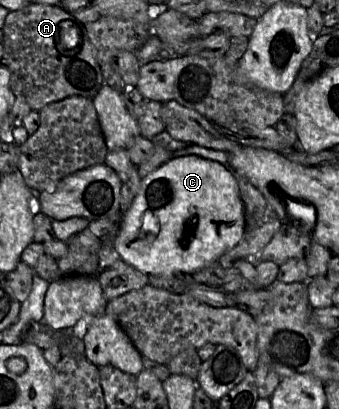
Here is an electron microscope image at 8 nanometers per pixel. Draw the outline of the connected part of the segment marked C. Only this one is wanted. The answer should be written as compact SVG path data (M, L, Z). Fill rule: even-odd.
M197 155L171 157L167 162L157 167L141 180L141 185L137 195L130 207L122 215L120 229L114 239L114 247L126 263L147 275L171 274L173 272L190 273L206 265L218 262L219 258L225 252L233 248L240 241L244 234L244 227L244 208L239 193L238 183L233 171L228 167L228 165L221 164L214 160L205 159Z

